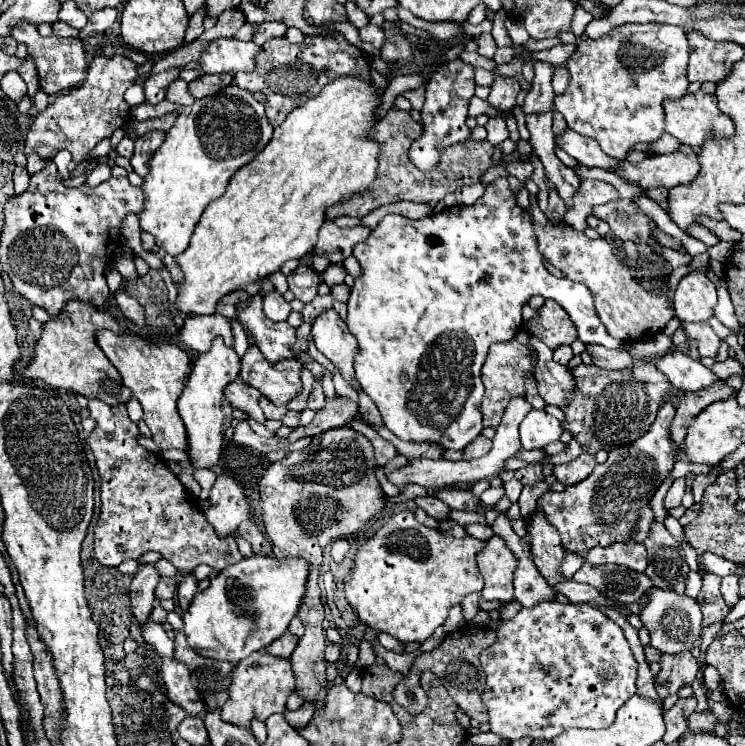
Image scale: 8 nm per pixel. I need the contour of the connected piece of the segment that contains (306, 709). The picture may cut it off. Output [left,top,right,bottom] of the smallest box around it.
[284,701,316,728]

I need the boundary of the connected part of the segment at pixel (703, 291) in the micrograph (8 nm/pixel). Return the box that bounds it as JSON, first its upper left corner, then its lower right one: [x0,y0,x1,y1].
[674,272,716,322]

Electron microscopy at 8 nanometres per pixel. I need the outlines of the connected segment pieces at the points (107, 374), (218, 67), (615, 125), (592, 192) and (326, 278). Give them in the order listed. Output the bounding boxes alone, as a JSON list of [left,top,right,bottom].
[[22,300,132,406],[200,38,260,72],[554,22,688,160],[564,178,618,230],[322,264,346,288]]

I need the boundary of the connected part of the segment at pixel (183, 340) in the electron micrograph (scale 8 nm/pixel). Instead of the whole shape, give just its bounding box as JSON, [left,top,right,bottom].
[178,314,232,352]

